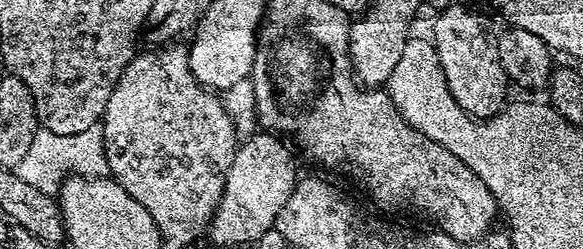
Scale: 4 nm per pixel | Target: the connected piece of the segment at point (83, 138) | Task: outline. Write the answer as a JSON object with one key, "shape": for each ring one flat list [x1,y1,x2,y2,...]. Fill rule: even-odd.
{"shape":[[94,126,73,136,57,136,57,132,40,128,33,136,33,144,29,144,29,152,25,152,25,160,21,160,17,173,25,184,33,184,33,188,41,188,41,192,52,196,58,195,63,179,68,176,104,177,108,168,102,129]]}

